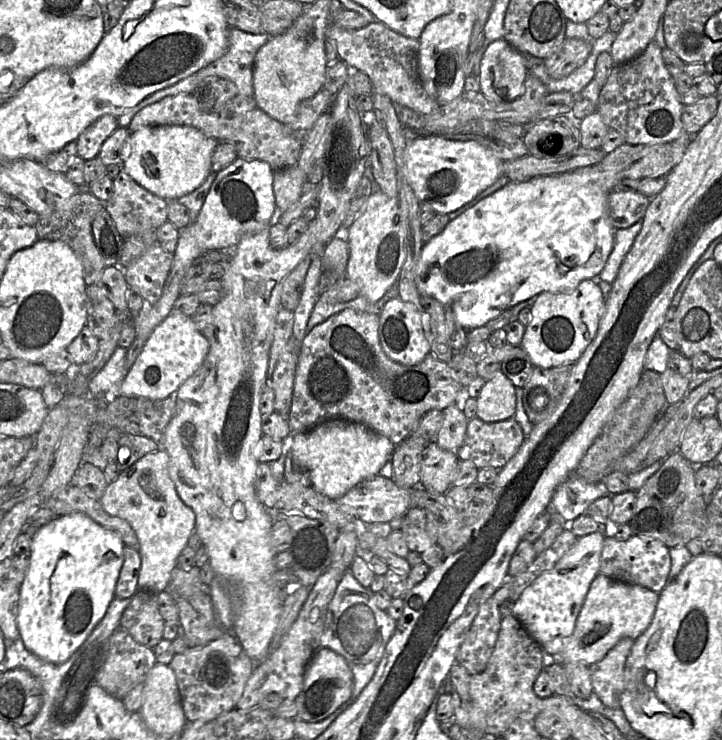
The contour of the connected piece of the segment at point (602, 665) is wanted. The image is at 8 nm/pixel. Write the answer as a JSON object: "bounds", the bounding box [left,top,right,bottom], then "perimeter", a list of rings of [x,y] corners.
{"bounds":[591,638,635,708],"perimeter":[[[624,638],[591,667],[593,692],[610,708],[620,708],[624,669],[635,640]]]}

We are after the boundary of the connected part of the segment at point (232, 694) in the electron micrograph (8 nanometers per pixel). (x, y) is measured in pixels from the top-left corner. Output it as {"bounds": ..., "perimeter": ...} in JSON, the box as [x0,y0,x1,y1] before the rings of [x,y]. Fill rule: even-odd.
{"bounds":[169,632,256,723],"perimeter":[[[230,632],[218,639],[174,655],[169,666],[175,673],[182,709],[187,723],[213,720],[236,708],[256,664]]]}

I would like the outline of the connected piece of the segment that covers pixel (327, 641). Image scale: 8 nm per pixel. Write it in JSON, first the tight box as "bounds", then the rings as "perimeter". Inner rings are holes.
{"bounds":[320,569,396,714],"perimeter":[[[348,569],[328,605],[325,626],[320,638],[321,648],[329,648],[346,660],[354,679],[351,698],[333,714],[345,711],[371,681],[395,630],[396,621],[386,611],[378,608],[375,593],[363,587]]]}

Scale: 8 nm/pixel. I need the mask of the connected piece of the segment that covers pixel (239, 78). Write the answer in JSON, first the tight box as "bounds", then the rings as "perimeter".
{"bounds":[118,28,270,128],"perimeter":[[[229,28],[227,38],[227,51],[219,59],[198,70],[196,73],[188,76],[187,78],[155,92],[154,94],[142,100],[133,108],[127,110],[120,117],[118,117],[119,127],[128,128],[134,115],[144,107],[151,105],[168,96],[192,93],[192,91],[201,81],[212,76],[218,76],[232,81],[237,87],[238,94],[245,97],[253,97],[253,74],[255,57],[258,51],[268,42],[270,36],[266,33],[253,34],[241,31],[237,28]]]}

